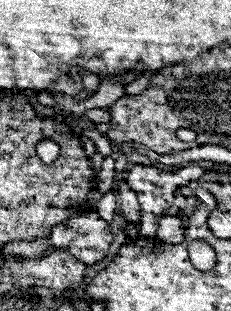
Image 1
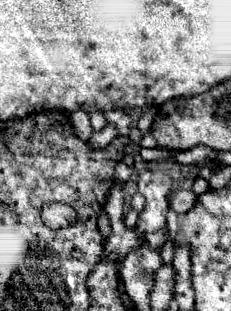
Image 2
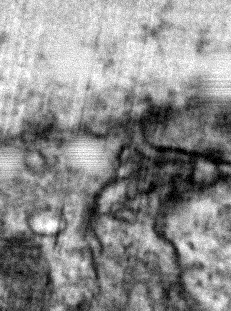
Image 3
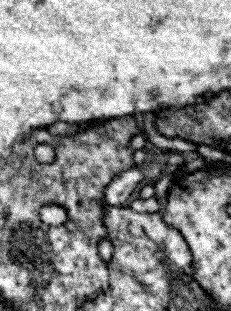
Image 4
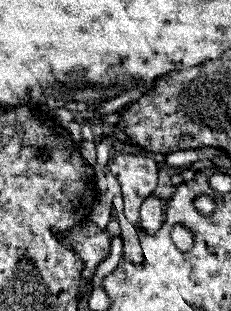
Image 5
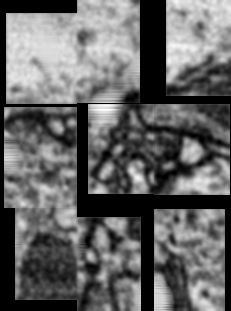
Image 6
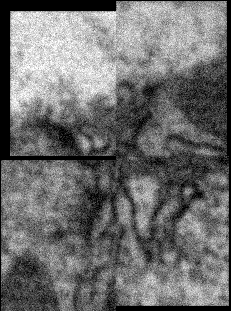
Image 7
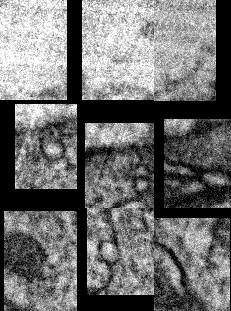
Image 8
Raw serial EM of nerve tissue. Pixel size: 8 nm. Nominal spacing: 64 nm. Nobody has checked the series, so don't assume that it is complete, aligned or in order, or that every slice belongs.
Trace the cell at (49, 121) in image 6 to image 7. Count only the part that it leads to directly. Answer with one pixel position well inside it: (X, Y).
(83, 144)

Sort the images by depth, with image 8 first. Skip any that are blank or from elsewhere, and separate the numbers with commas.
8, 4, 3, 6, 2, 7, 5, 1

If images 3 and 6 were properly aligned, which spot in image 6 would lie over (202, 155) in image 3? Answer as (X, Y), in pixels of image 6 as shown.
(188, 134)

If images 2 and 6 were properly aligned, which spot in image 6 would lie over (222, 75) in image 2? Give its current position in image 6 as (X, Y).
(205, 61)

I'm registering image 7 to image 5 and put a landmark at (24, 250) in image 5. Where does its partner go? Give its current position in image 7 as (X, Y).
(23, 254)

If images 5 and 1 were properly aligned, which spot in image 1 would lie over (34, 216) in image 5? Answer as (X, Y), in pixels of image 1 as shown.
(38, 216)

